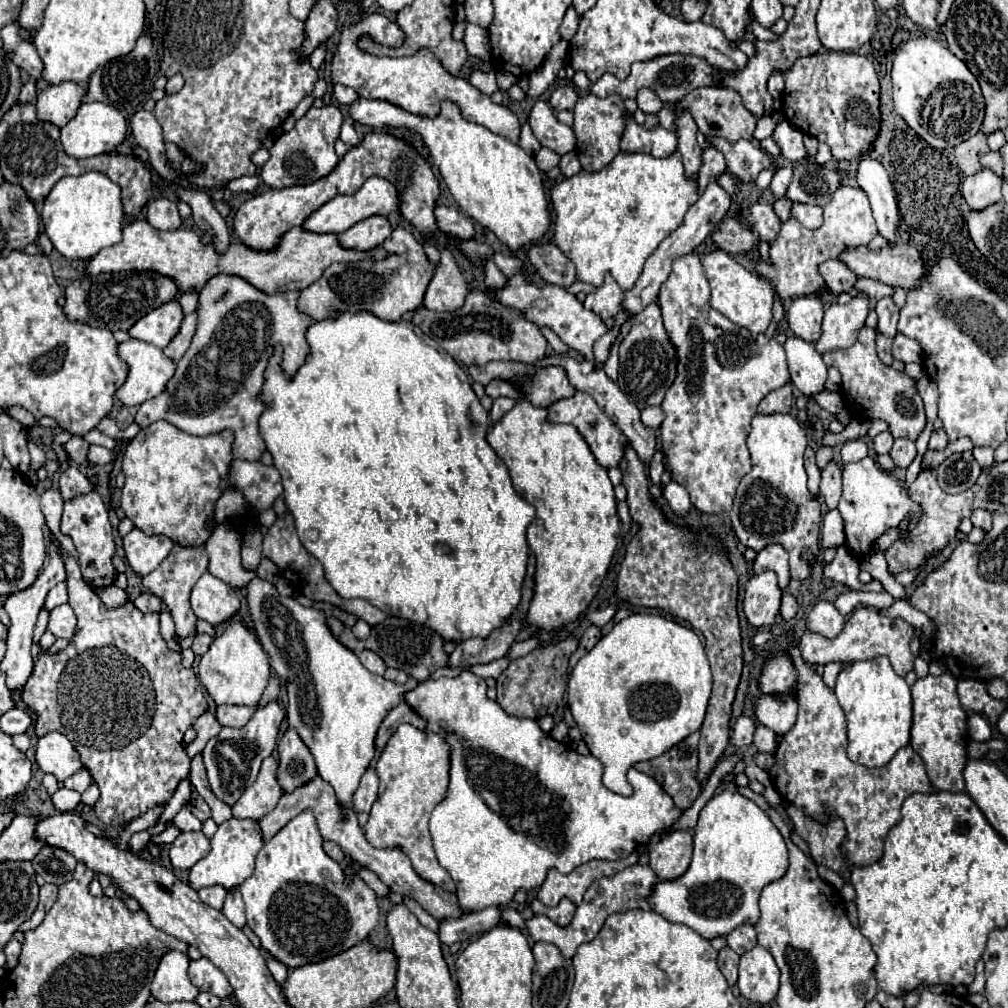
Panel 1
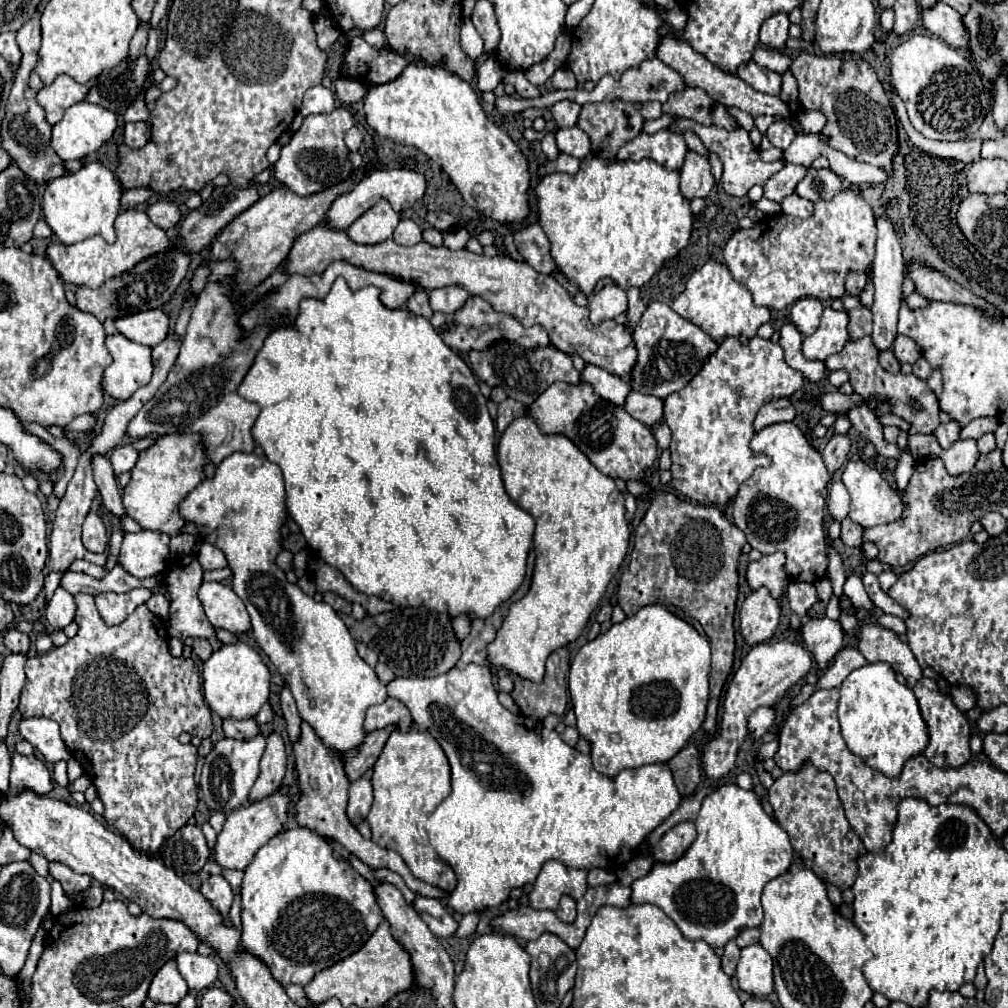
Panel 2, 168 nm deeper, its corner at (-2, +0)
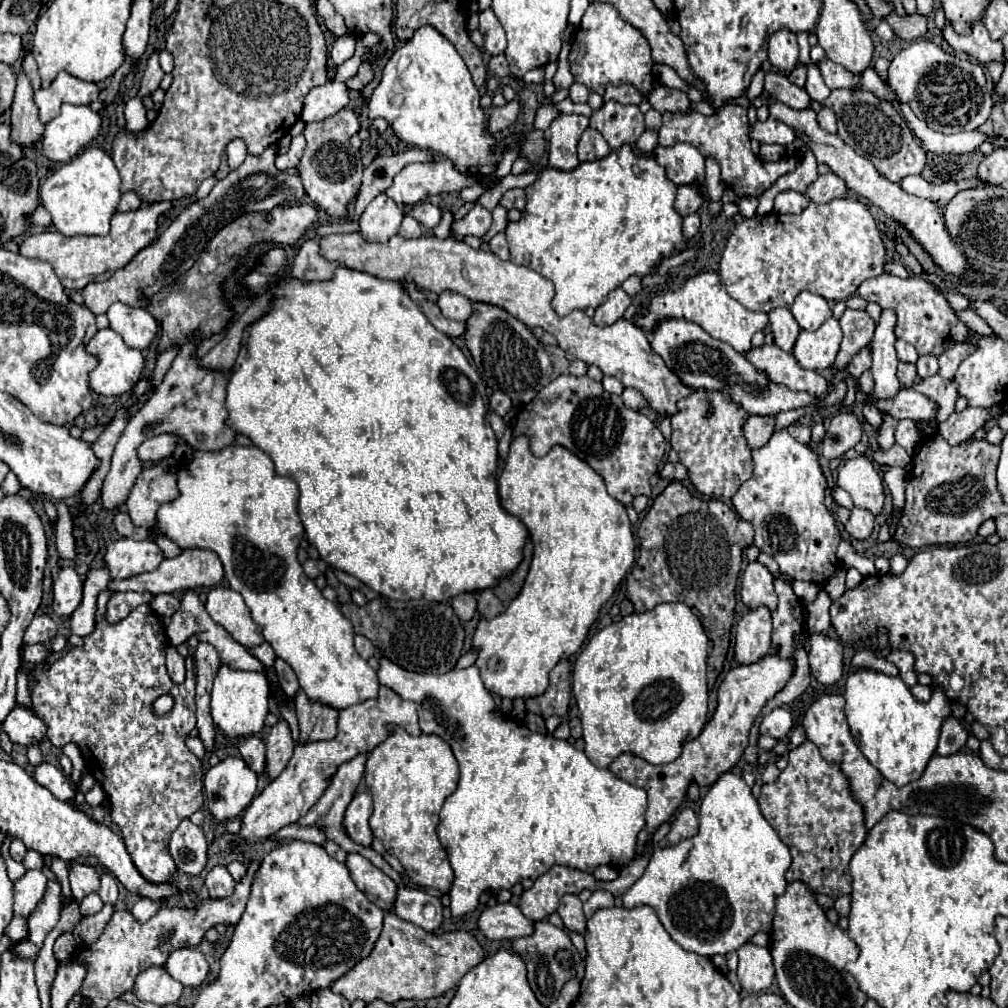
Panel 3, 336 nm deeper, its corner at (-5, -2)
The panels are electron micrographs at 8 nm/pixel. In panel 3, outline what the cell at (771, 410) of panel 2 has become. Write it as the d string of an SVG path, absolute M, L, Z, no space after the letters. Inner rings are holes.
M762 415L748 417L744 425L744 437L748 441L748 447L758 449L766 445L770 435L774 433L774 425L776 425L776 417L770 417L770 415L768 417L762 417Z

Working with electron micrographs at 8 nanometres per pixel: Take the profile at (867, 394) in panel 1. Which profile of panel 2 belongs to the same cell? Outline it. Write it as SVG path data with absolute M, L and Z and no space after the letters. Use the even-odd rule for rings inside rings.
M863 337L859 341L849 341L839 353L831 355L825 361L825 367L829 371L837 371L837 369L845 369L849 373L849 383L853 385L855 393L863 395L863 397L887 397L889 403L893 405L893 413L907 419L911 423L911 431L909 433L933 433L939 427L939 401L935 397L935 393L927 387L925 379L919 379L915 375L891 375L887 373L879 361L877 361L877 349L871 343L871 337Z

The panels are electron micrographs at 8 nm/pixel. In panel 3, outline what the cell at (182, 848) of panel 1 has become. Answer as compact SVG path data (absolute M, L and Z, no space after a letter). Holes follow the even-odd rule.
M184 819L170 837L170 855L178 871L186 875L200 875L206 867L206 837L202 827Z

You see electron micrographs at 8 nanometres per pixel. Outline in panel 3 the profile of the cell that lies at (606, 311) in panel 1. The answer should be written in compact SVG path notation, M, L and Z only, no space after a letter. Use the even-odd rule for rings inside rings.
M620 287L614 289L614 291L608 295L608 299L606 299L602 305L596 307L594 323L596 323L598 327L612 325L614 321L618 321L618 319L624 315L624 311L626 311L626 307L628 307L630 303L632 303L632 299L630 299L630 295L628 295L626 291L622 291Z

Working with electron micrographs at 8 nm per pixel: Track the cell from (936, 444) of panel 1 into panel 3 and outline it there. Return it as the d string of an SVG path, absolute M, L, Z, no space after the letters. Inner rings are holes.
M966 407L962 413L952 413L950 419L940 423L938 433L950 445L960 445L966 439L970 439L970 435L978 431L986 423L986 419L990 419L992 415L1000 415L1000 413L1002 413L1000 407L990 407L990 411L980 409L980 407Z

